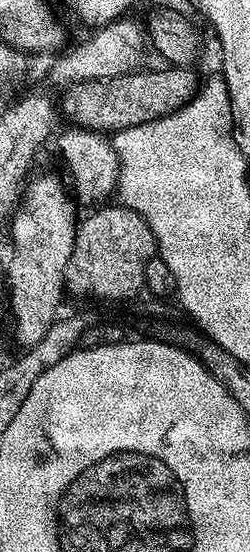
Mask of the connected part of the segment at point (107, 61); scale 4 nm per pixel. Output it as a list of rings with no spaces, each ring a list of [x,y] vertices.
[[[132,17],[116,19],[98,28],[84,43],[76,45],[72,51],[64,50],[59,60],[51,67],[51,75],[59,83],[72,85],[74,83],[93,82],[119,78],[131,72],[137,72],[144,66],[143,54],[149,51],[149,35],[144,24]]]

